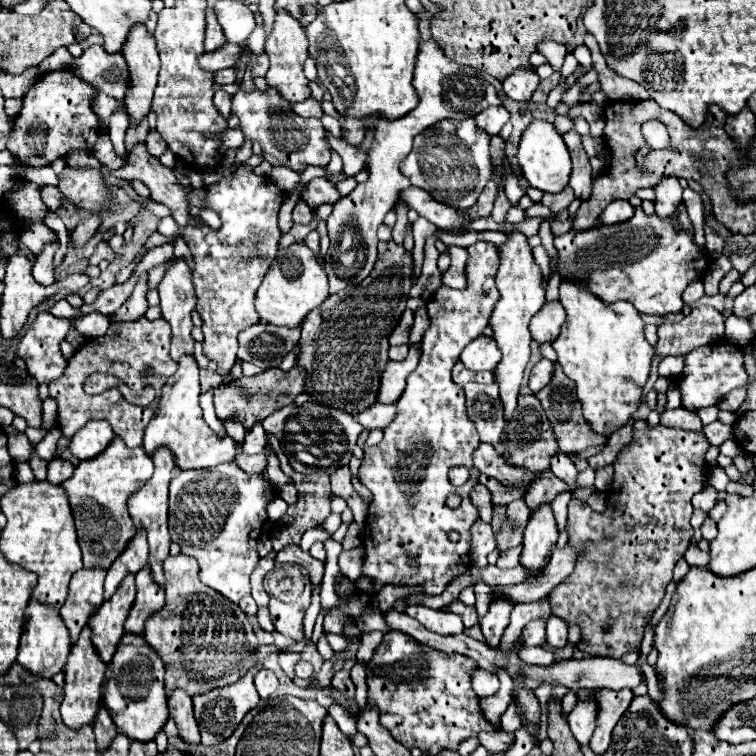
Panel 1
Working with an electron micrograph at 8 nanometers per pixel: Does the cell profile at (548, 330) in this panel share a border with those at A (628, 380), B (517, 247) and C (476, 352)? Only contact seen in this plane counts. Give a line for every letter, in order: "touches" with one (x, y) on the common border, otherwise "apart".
A: touches (565, 320)
B: touches (531, 320)
C: apart

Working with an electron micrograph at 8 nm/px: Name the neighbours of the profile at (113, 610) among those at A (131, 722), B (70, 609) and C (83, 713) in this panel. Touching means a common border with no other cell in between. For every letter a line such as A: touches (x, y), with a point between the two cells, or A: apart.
A: touches (115, 648)
B: touches (94, 612)
C: touches (94, 647)

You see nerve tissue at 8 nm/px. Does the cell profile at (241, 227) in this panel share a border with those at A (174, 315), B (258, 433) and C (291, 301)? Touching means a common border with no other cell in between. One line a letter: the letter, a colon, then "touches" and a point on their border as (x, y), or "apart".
A: touches (193, 290)
B: apart
C: touches (258, 287)

